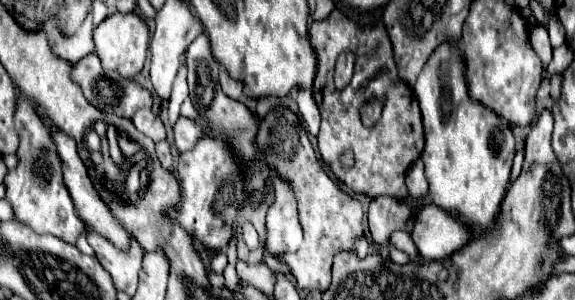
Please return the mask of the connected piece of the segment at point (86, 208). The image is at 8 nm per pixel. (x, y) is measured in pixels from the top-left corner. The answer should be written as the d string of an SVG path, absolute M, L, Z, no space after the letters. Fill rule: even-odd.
M38 109L38 115L44 119L44 123L50 127L50 131L52 131L52 135L54 135L54 141L56 141L56 147L58 147L58 153L60 153L60 159L62 159L62 163L64 163L64 183L68 185L68 191L70 191L70 195L72 195L72 201L74 201L74 205L76 205L78 215L84 219L84 223L86 223L90 229L100 231L100 235L104 235L112 245L120 247L120 251L128 251L128 247L130 247L130 233L124 229L124 225L122 225L118 219L114 219L110 207L100 199L98 191L94 189L94 185L92 185L92 181L90 181L90 177L88 177L88 171L86 171L82 159L78 157L76 143L74 143L70 137L62 135L56 127L52 127L52 125L48 123L48 119L42 115L40 109Z

